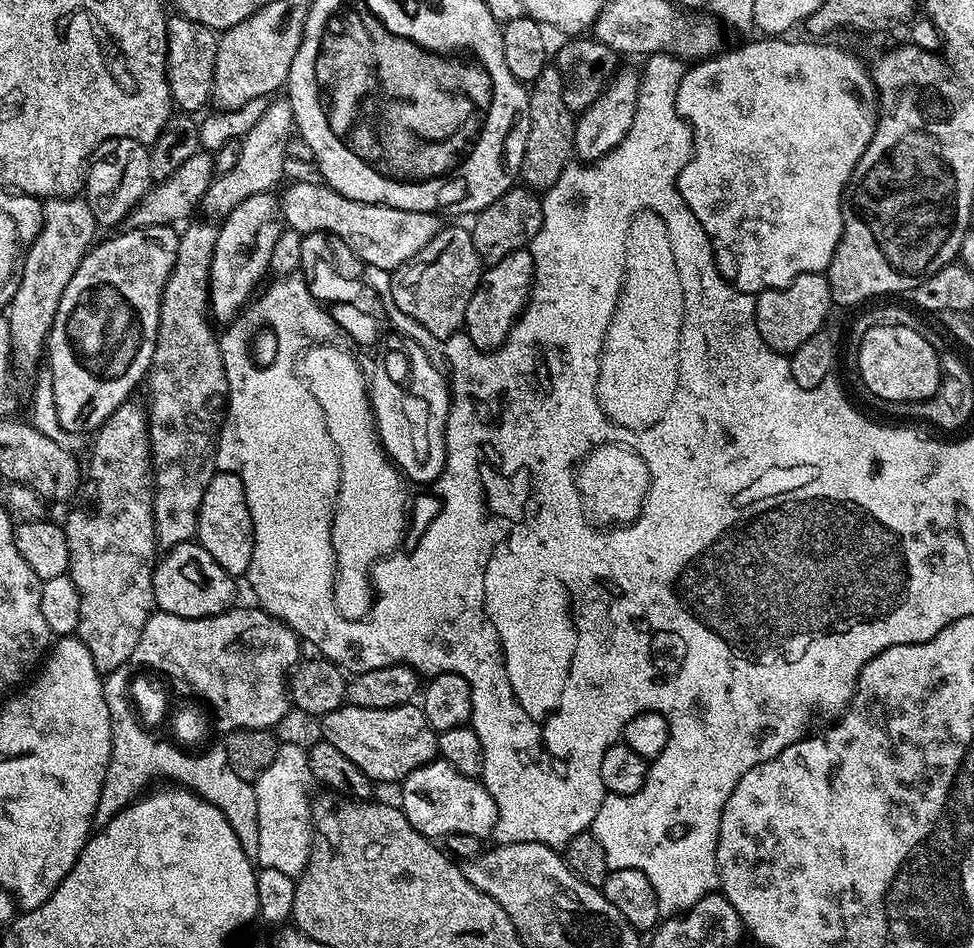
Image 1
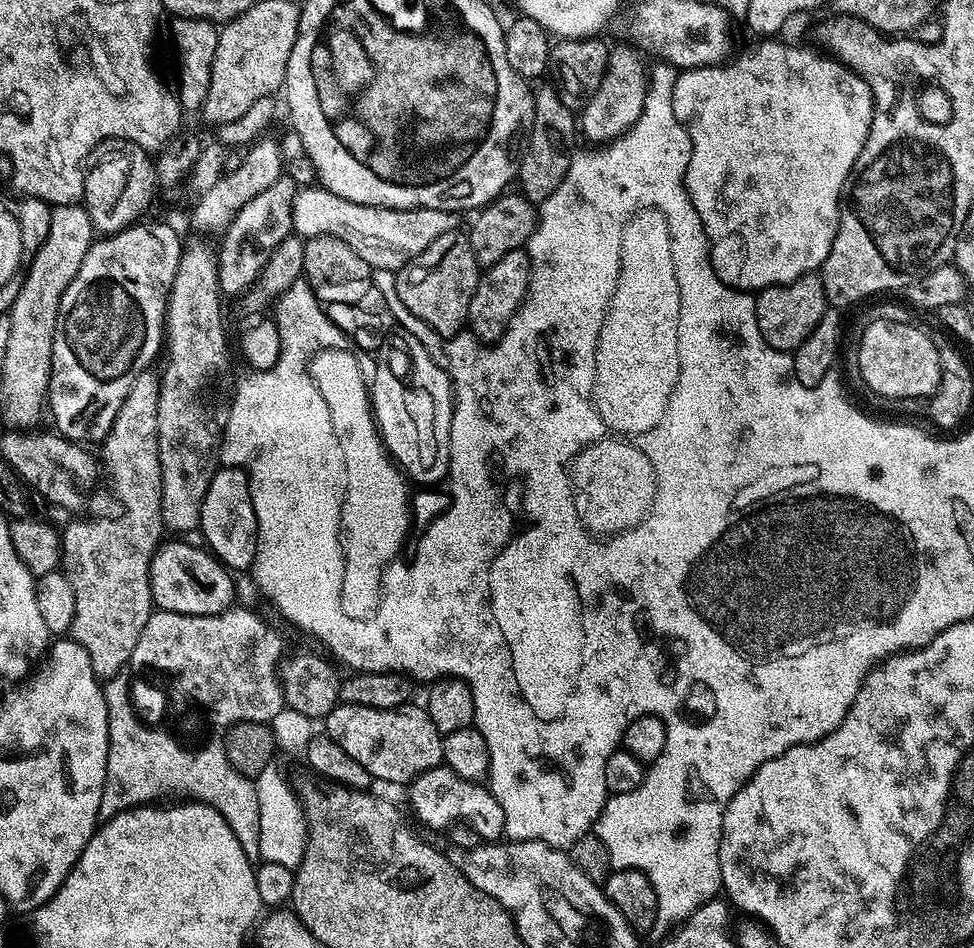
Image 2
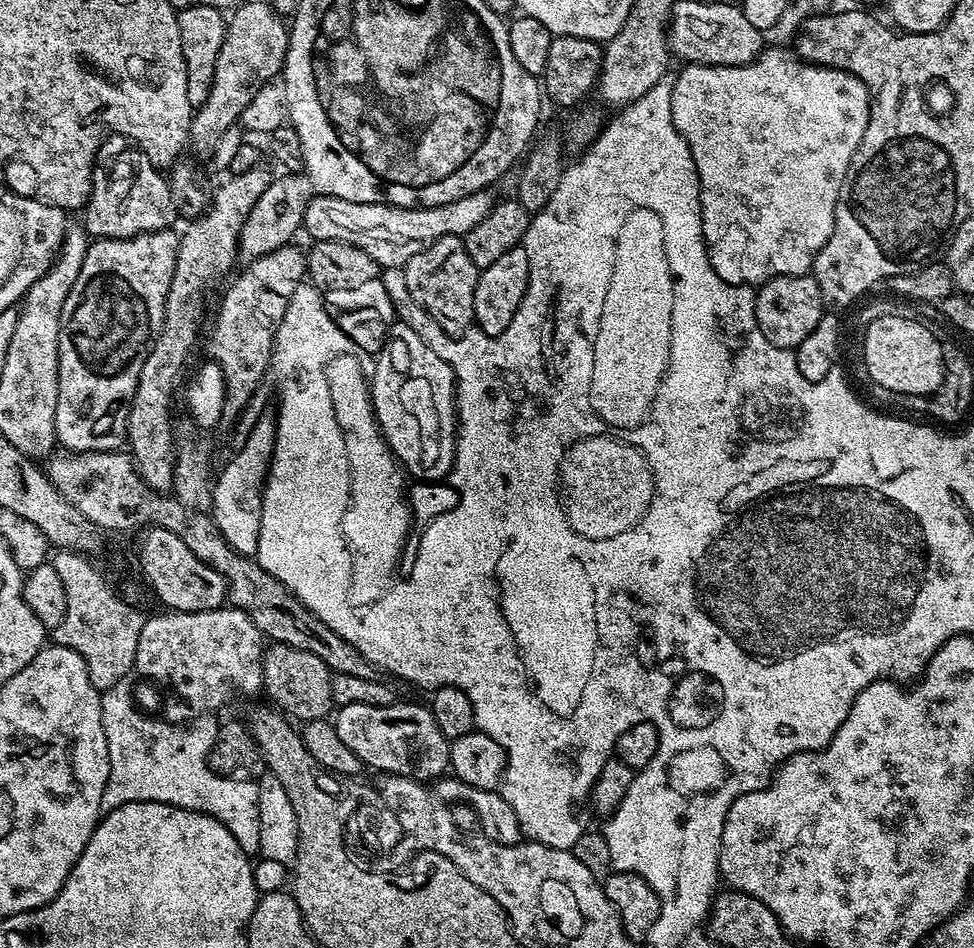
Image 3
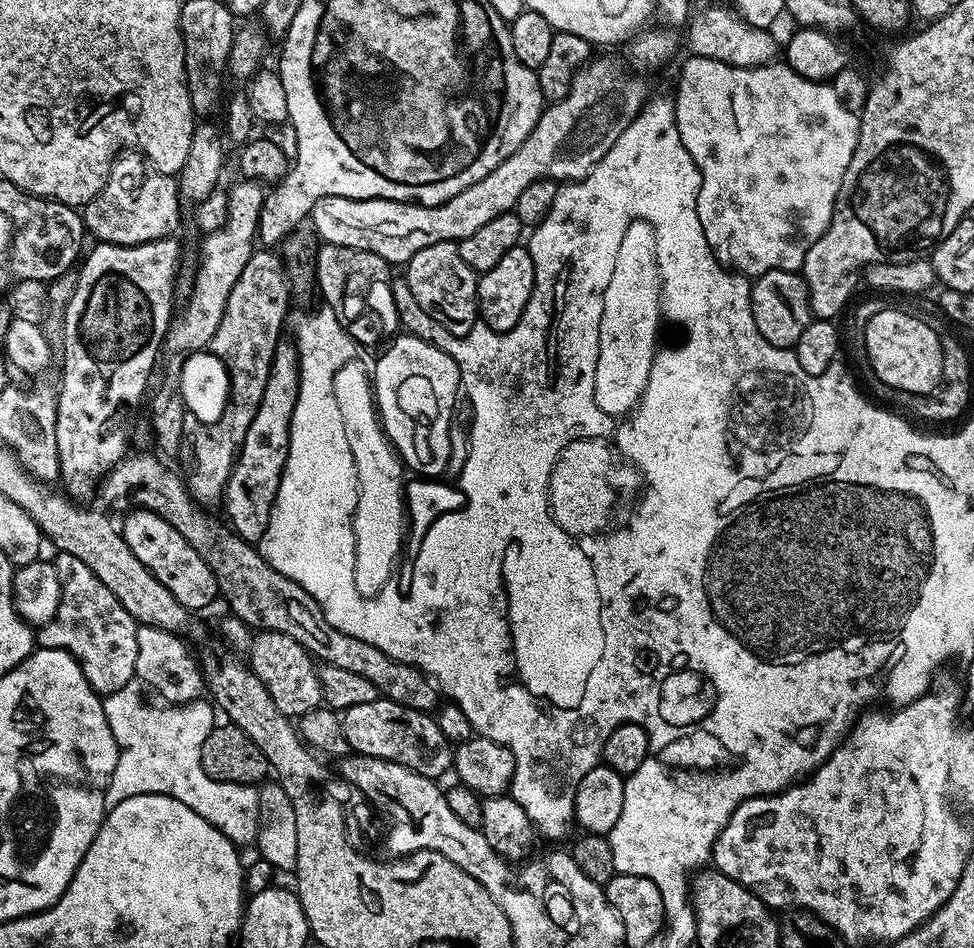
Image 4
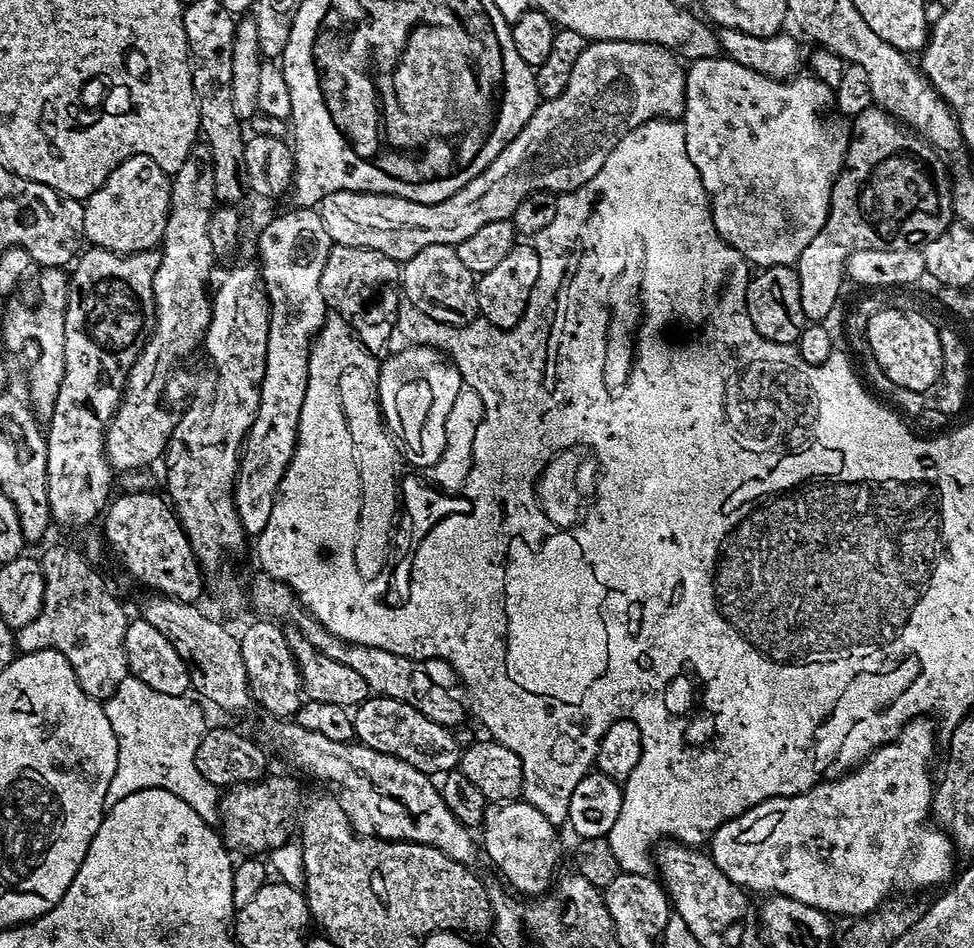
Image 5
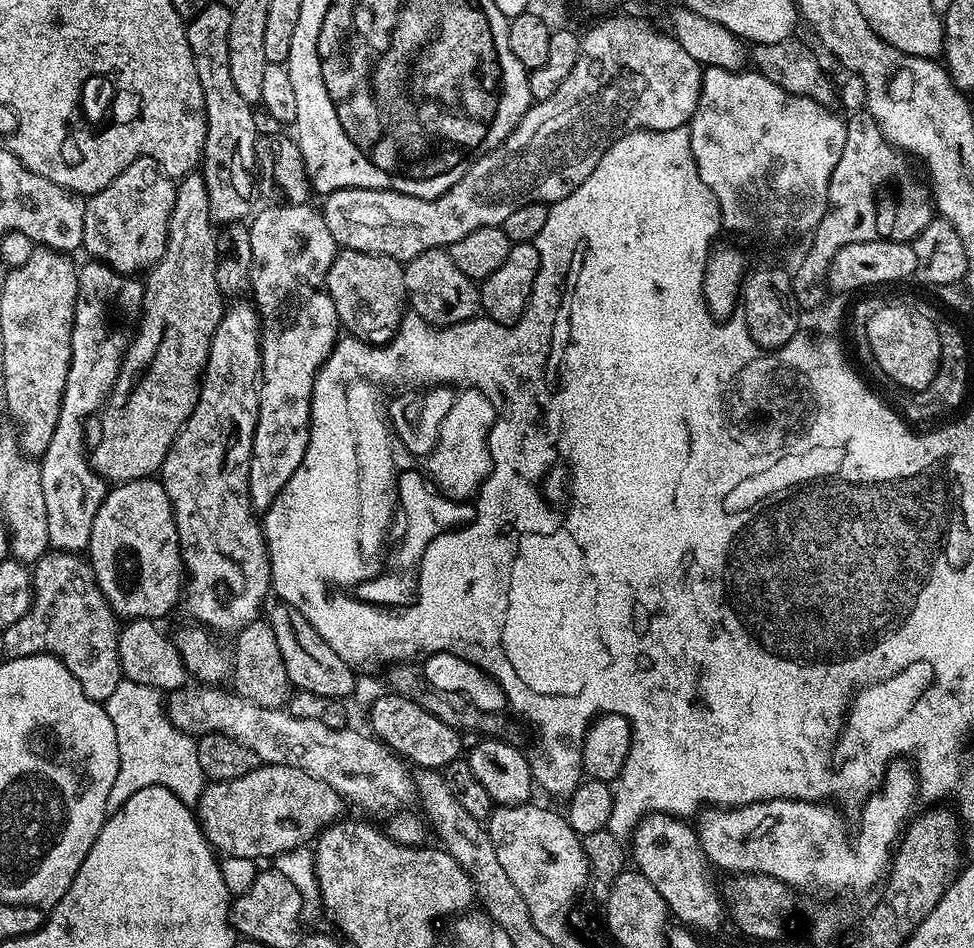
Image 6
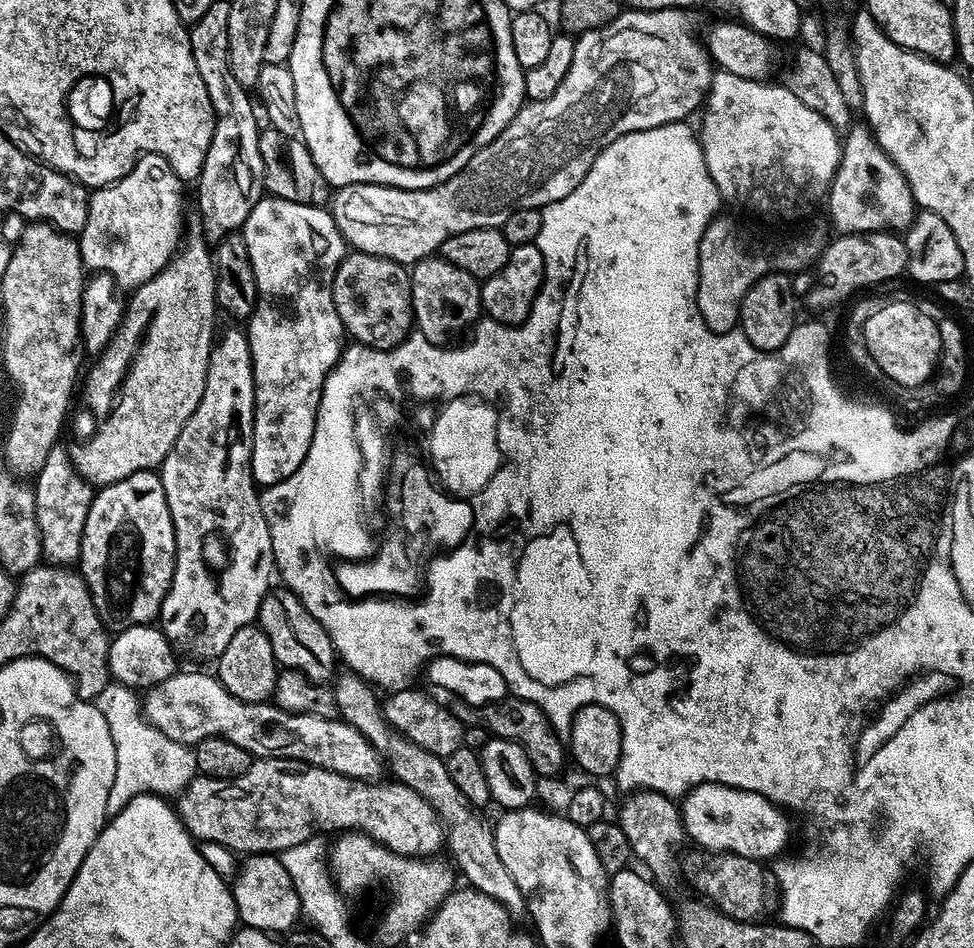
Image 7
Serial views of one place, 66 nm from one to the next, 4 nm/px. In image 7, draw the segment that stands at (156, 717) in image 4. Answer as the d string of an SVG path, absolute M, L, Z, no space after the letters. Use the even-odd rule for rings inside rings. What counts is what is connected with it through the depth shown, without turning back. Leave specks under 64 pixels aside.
M109 682L96 695L94 703L98 710L102 710L102 718L106 718L106 726L110 726L110 738L114 738L114 758L116 759L114 786L110 786L110 798L106 798L106 810L109 817L116 816L121 812L135 796L151 792L153 796L168 798L171 797L171 792L173 794L183 792L185 786L196 779L198 773L195 751L187 744L174 742L174 738L166 738L166 734L162 734L162 730L158 730L144 719L142 700L137 689Z

